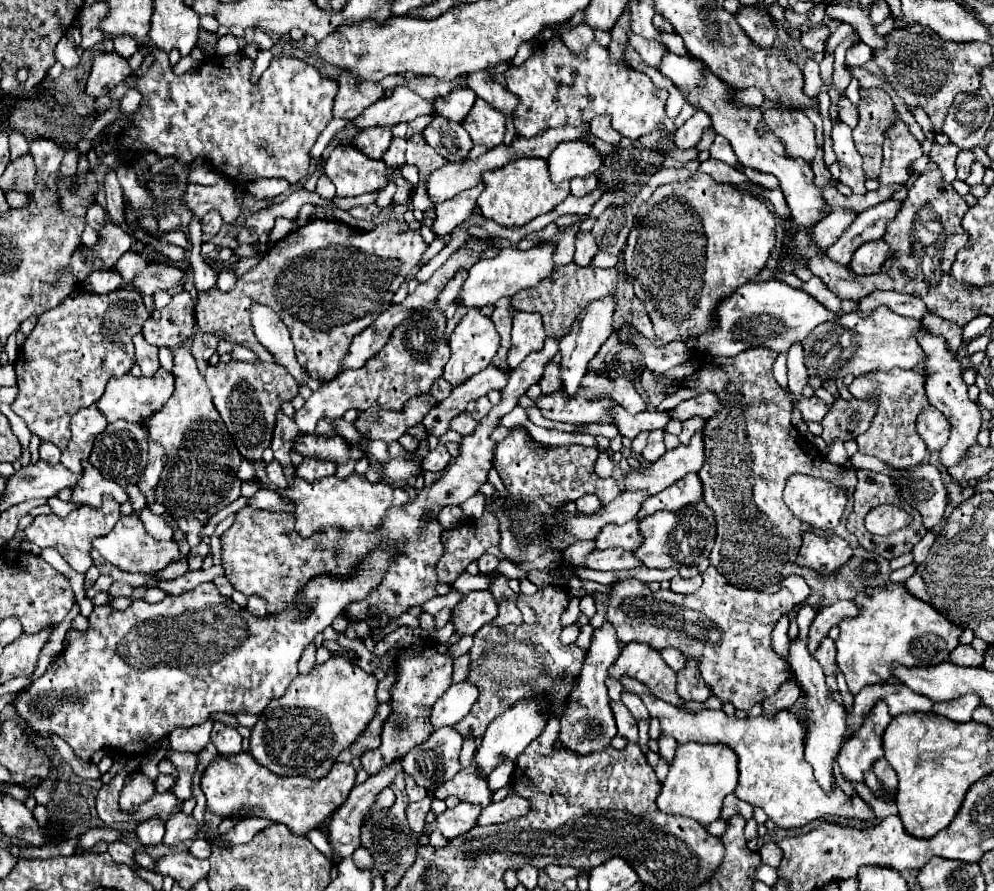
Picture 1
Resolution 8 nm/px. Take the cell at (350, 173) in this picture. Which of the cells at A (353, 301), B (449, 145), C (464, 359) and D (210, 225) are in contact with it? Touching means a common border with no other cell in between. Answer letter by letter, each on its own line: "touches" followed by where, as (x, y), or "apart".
A: apart
B: apart
C: apart
D: apart

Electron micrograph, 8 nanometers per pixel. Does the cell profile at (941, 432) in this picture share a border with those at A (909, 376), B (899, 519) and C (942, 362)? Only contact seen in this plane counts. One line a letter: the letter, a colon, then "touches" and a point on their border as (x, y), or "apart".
A: touches (919, 433)
B: apart
C: touches (947, 421)

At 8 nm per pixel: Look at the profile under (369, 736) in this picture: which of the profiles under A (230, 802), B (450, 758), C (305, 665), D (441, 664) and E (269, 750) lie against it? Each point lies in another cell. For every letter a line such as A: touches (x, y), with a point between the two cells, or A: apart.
A: touches (343, 761)
B: apart
C: apart
D: touches (381, 732)
E: touches (359, 734)

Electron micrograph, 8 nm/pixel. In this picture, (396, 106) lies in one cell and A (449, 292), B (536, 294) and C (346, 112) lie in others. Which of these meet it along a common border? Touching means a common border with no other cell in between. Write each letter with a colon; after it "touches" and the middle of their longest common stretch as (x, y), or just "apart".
A: apart
B: apart
C: touches (367, 107)

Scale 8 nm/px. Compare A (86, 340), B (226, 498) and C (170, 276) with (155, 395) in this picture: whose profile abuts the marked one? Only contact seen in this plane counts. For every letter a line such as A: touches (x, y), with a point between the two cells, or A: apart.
A: touches (108, 381)
B: touches (167, 400)
C: apart

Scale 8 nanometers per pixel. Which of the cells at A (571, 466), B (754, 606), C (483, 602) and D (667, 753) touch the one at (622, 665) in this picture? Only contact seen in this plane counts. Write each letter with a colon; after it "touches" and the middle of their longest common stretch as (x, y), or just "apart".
A: apart
B: touches (644, 644)
C: apart
D: apart

